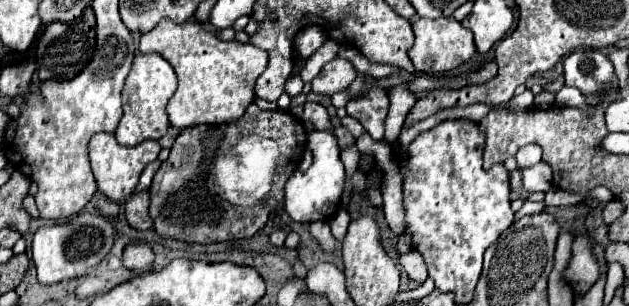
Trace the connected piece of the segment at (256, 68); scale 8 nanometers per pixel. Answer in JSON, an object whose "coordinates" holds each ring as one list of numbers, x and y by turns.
{"coordinates":[[170,18,160,20,150,32,140,38,140,52,158,52,174,68,178,88,168,102,168,118,176,128,194,124,222,124,238,120,254,100,254,86,268,64,268,52,254,44,224,42,218,36,206,34,198,22,176,24]]}

